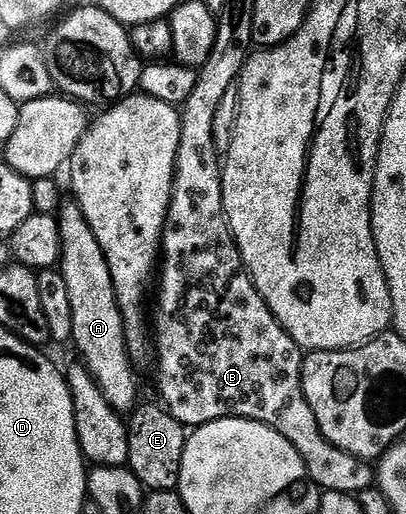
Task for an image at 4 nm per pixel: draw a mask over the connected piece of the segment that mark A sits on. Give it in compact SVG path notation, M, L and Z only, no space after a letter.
M76 203L62 204L59 210L59 220L61 226L61 258L59 271L67 279L67 291L71 294L71 311L73 323L72 344L77 345L81 352L80 360L88 369L99 391L103 391L103 399L111 403L111 407L116 413L122 415L132 414L139 404L137 398L137 373L135 363L129 357L129 348L125 338L125 320L121 314L121 308L115 295L115 287L111 279L111 271L107 267L107 259L83 215L83 211Z

